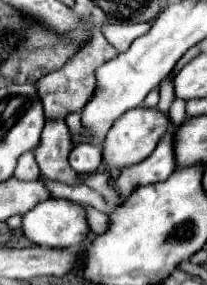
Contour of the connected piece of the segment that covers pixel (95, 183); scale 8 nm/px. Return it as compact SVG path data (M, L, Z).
M96 172L96 174L88 176L88 178L86 178L86 184L88 184L90 188L98 190L98 192L106 198L108 204L112 204L112 206L118 206L118 204L120 204L120 202L116 200L116 198L118 198L118 196L116 196L116 190L110 186L110 178L108 178L104 172Z

